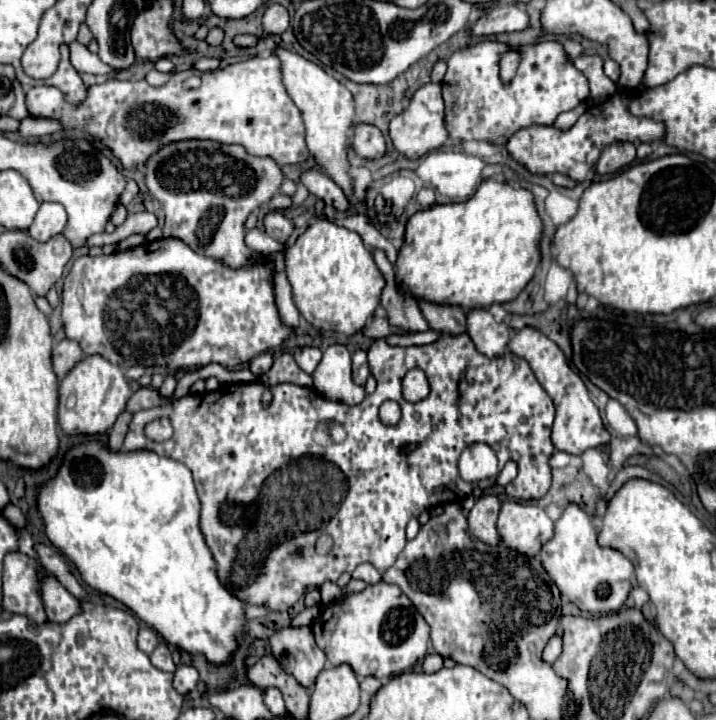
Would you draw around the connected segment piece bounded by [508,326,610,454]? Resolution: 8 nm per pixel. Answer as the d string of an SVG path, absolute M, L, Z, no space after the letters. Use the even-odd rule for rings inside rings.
M524 326L522 330L516 330L516 334L510 338L508 348L530 364L536 380L554 400L556 420L552 426L552 444L556 450L562 450L568 454L582 454L588 448L604 446L610 440L610 432L604 428L600 412L592 402L582 378L570 370L562 350L546 334L542 334L538 328Z

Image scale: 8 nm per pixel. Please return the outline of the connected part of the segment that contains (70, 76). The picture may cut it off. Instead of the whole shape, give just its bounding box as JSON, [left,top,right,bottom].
[42,44,86,102]

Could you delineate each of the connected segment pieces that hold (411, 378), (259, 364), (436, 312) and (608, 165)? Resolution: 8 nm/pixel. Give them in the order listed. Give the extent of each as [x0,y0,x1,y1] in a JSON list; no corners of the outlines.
[[402,368,430,402],[250,352,272,378],[418,300,466,334],[596,142,636,174]]

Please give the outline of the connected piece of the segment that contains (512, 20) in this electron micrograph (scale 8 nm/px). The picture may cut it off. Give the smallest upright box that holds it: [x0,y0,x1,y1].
[472,4,530,36]

